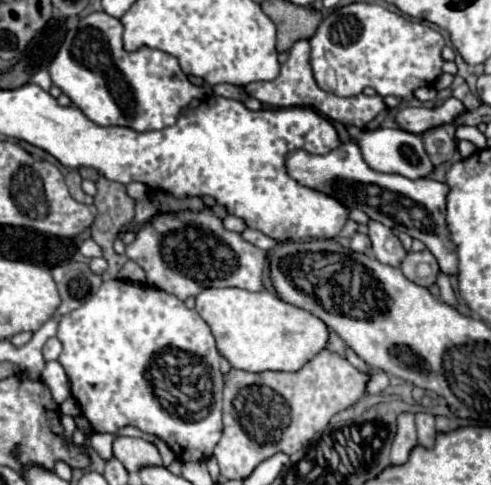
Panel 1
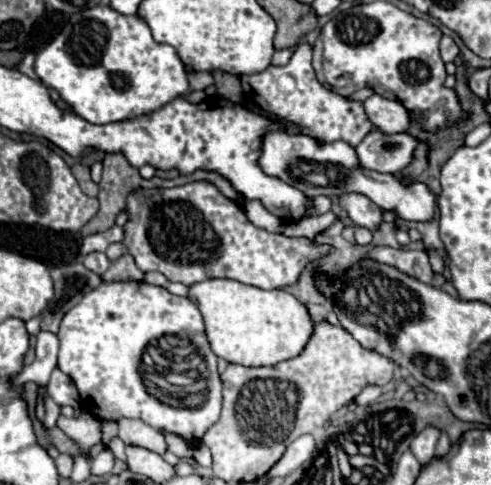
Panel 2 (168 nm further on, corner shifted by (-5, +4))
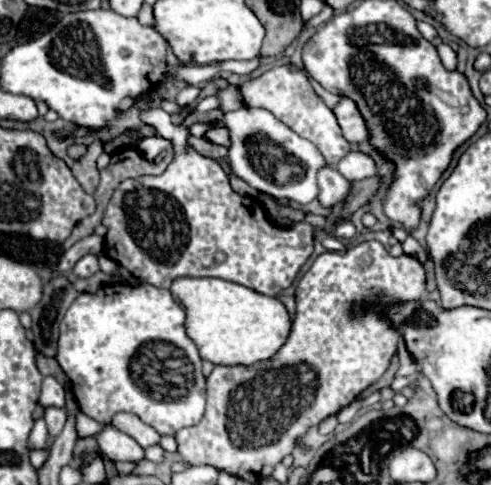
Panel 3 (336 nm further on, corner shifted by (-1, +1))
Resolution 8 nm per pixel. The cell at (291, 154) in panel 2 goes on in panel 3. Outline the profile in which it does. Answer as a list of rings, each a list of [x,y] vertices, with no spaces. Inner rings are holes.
[[[241,106],[239,110],[227,112],[223,120],[215,122],[215,126],[225,126],[231,130],[231,148],[229,160],[233,172],[243,178],[249,186],[265,192],[273,198],[289,198],[299,204],[309,204],[319,194],[317,172],[323,166],[329,166],[315,144],[297,136],[291,128],[281,124],[271,112],[263,108]],[[265,144],[273,152],[273,160],[265,166]],[[273,168],[273,178],[271,178]]]

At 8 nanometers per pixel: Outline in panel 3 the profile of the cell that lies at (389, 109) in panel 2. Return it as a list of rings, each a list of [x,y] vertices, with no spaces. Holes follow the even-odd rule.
[[[343,98],[335,108],[333,108],[339,126],[343,128],[343,136],[351,142],[367,142],[369,140],[369,126],[365,118],[361,116],[357,104],[351,98]]]

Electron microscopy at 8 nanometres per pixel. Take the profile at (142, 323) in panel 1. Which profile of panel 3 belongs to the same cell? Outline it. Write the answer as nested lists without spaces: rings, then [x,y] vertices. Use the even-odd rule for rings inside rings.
[[[107,284],[103,288],[99,288],[99,292],[83,292],[77,296],[75,304],[71,304],[71,308],[67,310],[67,316],[61,320],[59,326],[59,344],[57,344],[57,354],[55,360],[59,362],[59,366],[63,368],[63,372],[67,374],[69,382],[71,382],[71,390],[77,394],[77,402],[81,412],[85,412],[87,416],[95,418],[97,422],[111,422],[113,416],[117,412],[131,412],[135,416],[139,416],[145,424],[153,426],[159,434],[169,434],[175,436],[181,428],[189,428],[201,422],[201,418],[205,416],[205,406],[207,406],[207,390],[205,390],[205,376],[201,372],[201,356],[199,350],[195,346],[195,342],[187,336],[185,332],[185,310],[181,304],[177,304],[171,296],[169,290],[165,288],[157,288],[151,284],[139,284],[139,286],[131,286],[131,284]]]

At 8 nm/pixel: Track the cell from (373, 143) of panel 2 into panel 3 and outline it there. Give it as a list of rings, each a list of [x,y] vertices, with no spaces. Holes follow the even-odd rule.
[[[349,152],[339,164],[337,164],[337,170],[351,182],[355,180],[363,180],[363,178],[369,178],[377,172],[377,166],[373,162],[373,158],[365,152]]]

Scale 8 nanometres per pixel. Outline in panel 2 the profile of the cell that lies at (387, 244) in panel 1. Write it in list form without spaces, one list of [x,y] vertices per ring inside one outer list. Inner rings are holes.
[[[345,193],[343,197],[337,197],[337,203],[347,211],[349,219],[359,227],[367,227],[373,231],[383,221],[381,209],[361,193]]]

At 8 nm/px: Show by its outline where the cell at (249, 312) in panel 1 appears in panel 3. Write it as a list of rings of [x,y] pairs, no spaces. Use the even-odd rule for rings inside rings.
[[[179,278],[171,284],[171,294],[187,312],[189,338],[197,344],[201,358],[213,364],[251,366],[269,360],[289,338],[291,316],[279,298],[263,296],[221,278]]]

